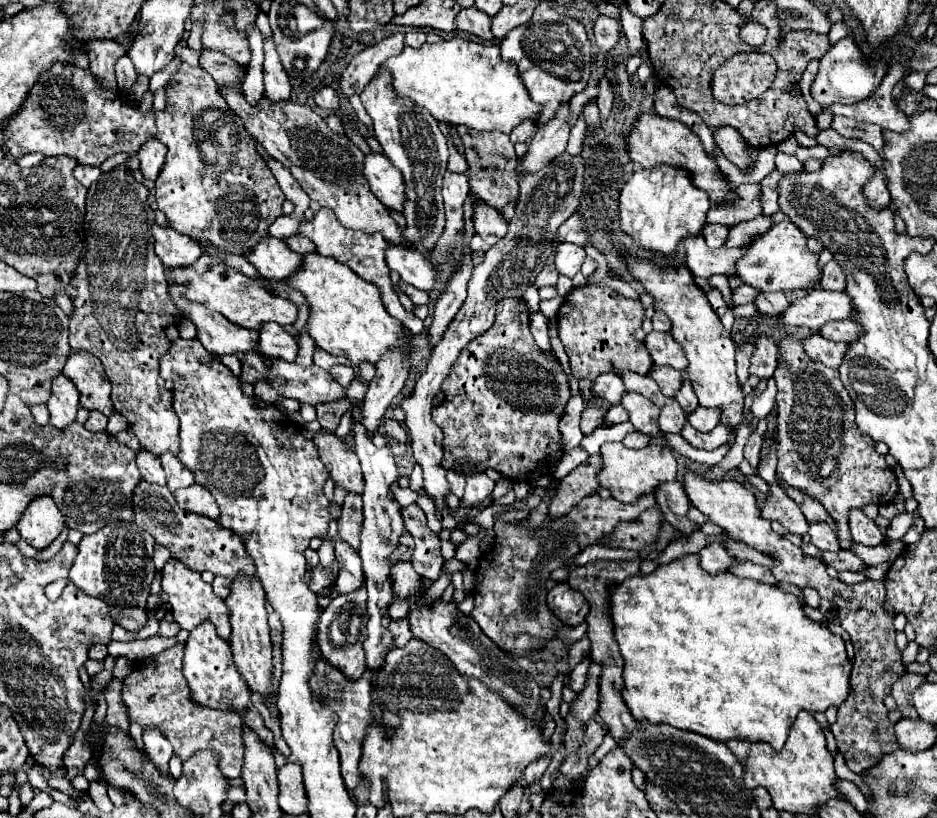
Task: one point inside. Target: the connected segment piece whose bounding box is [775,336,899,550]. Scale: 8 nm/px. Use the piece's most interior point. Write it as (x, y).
(821, 451)

